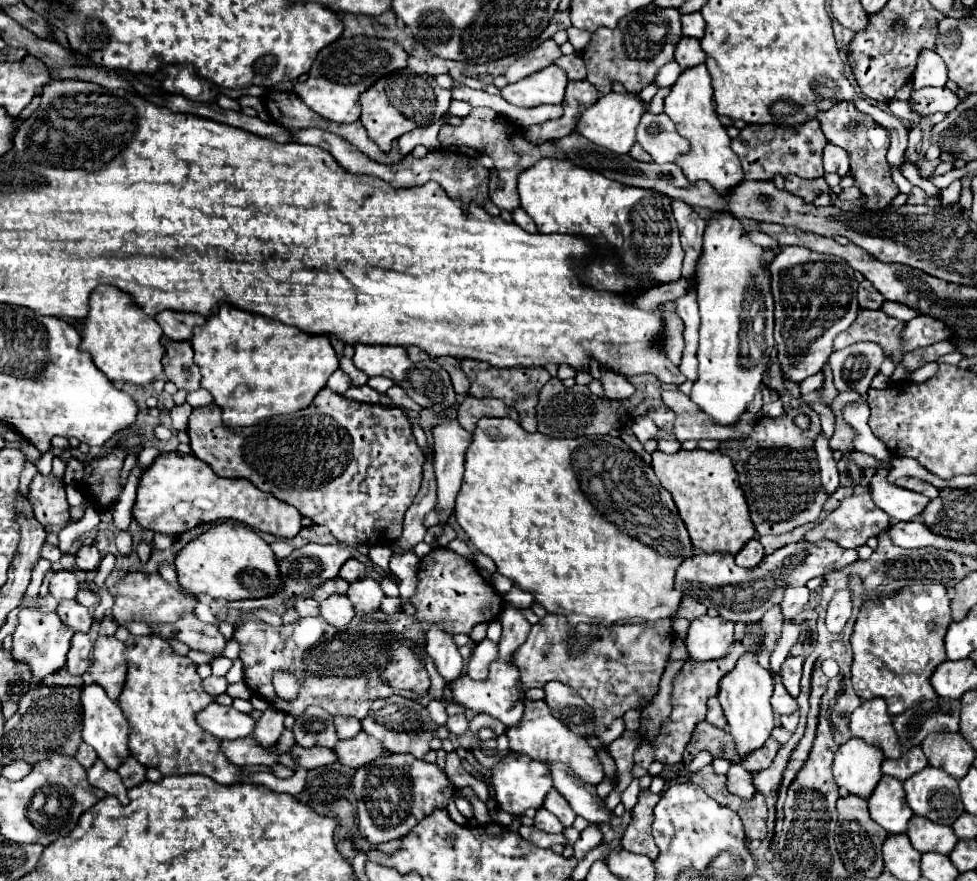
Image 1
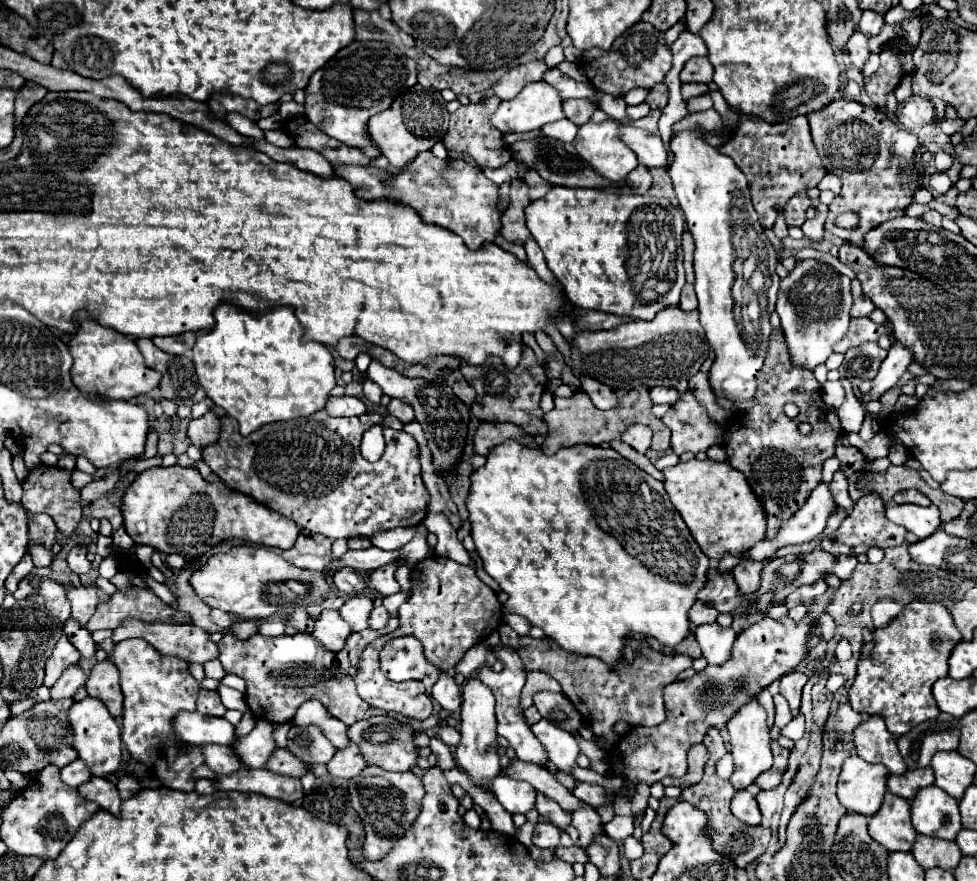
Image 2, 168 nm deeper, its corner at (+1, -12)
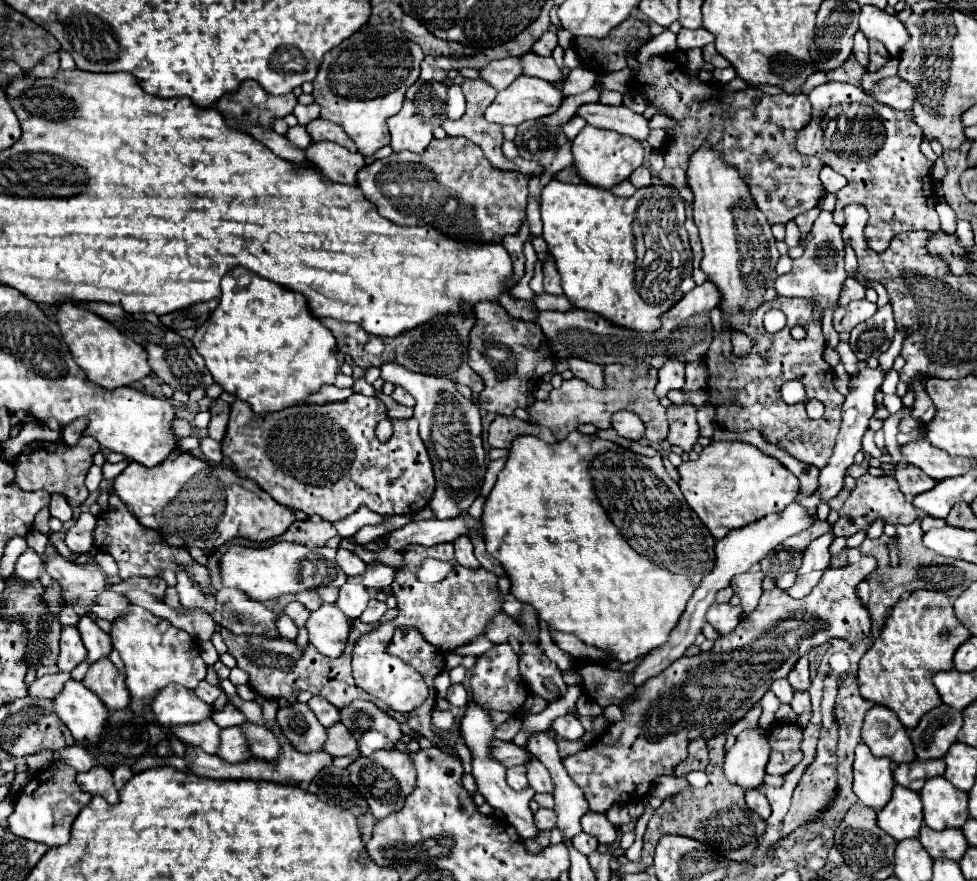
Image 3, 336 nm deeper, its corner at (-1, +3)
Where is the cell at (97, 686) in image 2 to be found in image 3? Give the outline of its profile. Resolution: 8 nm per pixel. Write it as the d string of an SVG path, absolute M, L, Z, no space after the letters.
M101 658L91 664L83 684L91 688L109 710L123 710L129 706L129 692L125 686L125 672L117 670L109 658Z

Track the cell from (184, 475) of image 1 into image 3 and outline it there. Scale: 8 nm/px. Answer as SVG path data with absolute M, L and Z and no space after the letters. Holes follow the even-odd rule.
M173 450L153 468L129 462L129 466L115 478L113 490L139 524L157 530L167 544L197 546L205 552L223 546L235 536L263 542L285 534L295 522L295 512L291 508L275 502L249 478L241 478L231 468L211 466L201 458L179 450ZM219 480L223 484L221 490ZM219 502L225 502L221 516Z

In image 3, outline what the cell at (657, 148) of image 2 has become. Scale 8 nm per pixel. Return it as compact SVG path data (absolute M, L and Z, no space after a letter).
M583 104L577 110L579 116L587 120L587 124L605 128L605 130L615 130L619 134L627 134L639 142L647 140L651 128L649 120L641 114L635 114L629 108L623 106L605 106L605 104Z

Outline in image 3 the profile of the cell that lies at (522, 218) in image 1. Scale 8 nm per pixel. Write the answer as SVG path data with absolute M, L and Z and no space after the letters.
M547 252L547 260L543 262L543 274L545 274L545 280L543 280L543 288L545 292L549 294L563 294L563 288L561 288L561 274L555 266L555 258Z

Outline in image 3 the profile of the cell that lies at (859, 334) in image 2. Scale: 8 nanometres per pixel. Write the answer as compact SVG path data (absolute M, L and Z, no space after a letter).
M857 300L843 308L837 308L833 314L833 326L837 332L851 332L857 324L869 320L877 312L877 304L869 300Z

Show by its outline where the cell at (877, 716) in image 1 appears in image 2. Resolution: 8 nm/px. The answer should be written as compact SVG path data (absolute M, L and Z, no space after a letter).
M869 717L855 729L855 749L861 759L867 763L881 763L893 775L901 775L907 771L895 737L887 731L883 717Z

